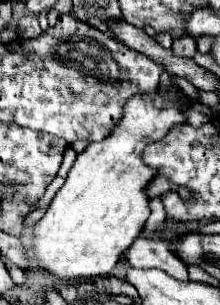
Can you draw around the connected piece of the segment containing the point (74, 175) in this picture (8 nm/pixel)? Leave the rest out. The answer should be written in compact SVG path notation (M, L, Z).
M175 88L169 96L153 92L153 94L141 94L141 96L131 98L131 102L127 102L125 106L123 122L115 126L109 138L103 142L89 144L81 154L77 154L65 184L55 194L45 216L33 226L33 256L39 262L39 266L43 266L51 276L59 278L61 282L109 276L113 268L117 266L117 262L121 260L123 250L141 234L149 218L149 200L143 190L155 176L155 170L151 170L141 160L143 146L147 142L155 142L163 138L163 134L171 126L185 122L185 118L181 116L183 106L175 104L177 92L179 90Z

